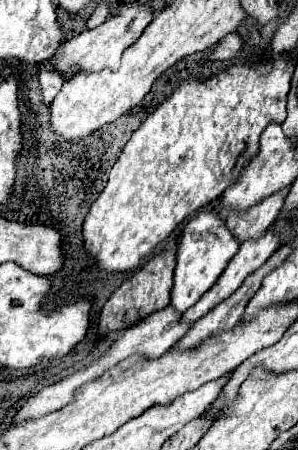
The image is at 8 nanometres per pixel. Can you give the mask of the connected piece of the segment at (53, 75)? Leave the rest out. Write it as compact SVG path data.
M40 67L40 85L42 85L42 93L44 93L46 103L50 103L58 95L62 83L64 83L64 79L58 71L54 71L50 67Z

